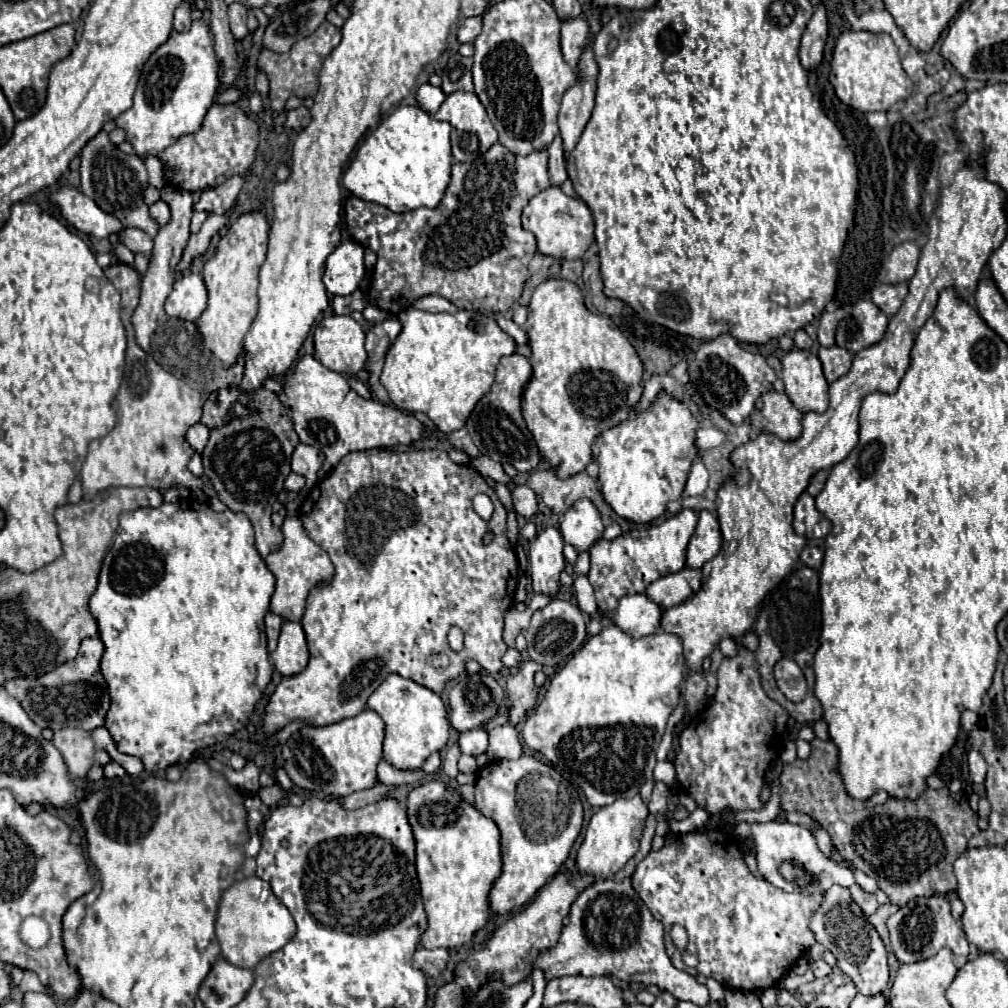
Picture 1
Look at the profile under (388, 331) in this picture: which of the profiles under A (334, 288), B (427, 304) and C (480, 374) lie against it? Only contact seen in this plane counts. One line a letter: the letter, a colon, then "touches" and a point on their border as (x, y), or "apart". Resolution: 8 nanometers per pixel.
A: apart
B: apart
C: touches (384, 360)

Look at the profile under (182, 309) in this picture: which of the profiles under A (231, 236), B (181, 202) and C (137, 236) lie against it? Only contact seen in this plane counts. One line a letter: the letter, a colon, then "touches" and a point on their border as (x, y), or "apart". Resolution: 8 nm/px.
A: touches (207, 296)
B: touches (165, 309)
C: apart

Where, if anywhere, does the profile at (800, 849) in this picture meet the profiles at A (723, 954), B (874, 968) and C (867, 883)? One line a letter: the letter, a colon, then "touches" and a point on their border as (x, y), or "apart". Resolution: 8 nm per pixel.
A: touches (787, 891)
B: touches (835, 885)
C: touches (852, 873)

